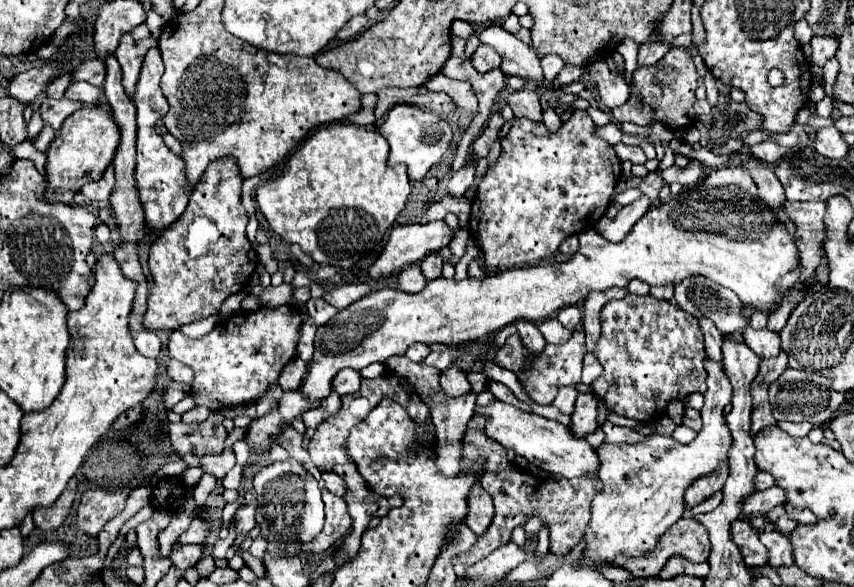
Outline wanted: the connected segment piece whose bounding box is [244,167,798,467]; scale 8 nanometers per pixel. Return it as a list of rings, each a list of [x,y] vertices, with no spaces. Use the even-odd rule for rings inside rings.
[[[720,167],[710,171],[696,187],[686,189],[680,195],[674,195],[666,201],[666,209],[652,207],[624,237],[620,243],[610,243],[600,237],[594,229],[580,233],[580,249],[576,255],[560,265],[538,265],[538,267],[524,267],[524,269],[506,269],[496,277],[486,277],[484,281],[478,279],[434,279],[428,281],[420,293],[404,293],[392,287],[376,289],[366,297],[358,299],[356,303],[342,309],[336,317],[328,323],[318,327],[316,339],[318,345],[314,349],[314,357],[308,365],[308,373],[296,391],[284,393],[278,401],[278,407],[270,413],[254,419],[244,435],[244,441],[250,447],[250,457],[246,467],[256,465],[264,455],[268,455],[272,443],[280,443],[284,427],[292,427],[292,421],[300,417],[316,399],[322,401],[332,393],[332,381],[340,369],[364,369],[374,361],[386,361],[390,355],[404,355],[406,349],[414,343],[468,343],[476,341],[488,333],[494,333],[508,323],[516,321],[532,321],[538,323],[540,319],[550,319],[562,307],[576,305],[592,291],[606,291],[610,287],[626,287],[630,279],[646,281],[648,285],[668,285],[676,283],[690,275],[704,275],[728,289],[732,289],[744,305],[754,305],[760,311],[768,311],[772,301],[782,301],[786,291],[782,293],[776,289],[776,281],[780,275],[796,269],[798,253],[790,233],[768,213],[766,205],[758,199],[756,185],[750,179],[748,171],[742,167]]]

